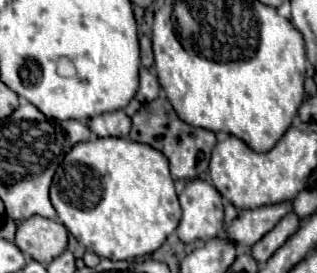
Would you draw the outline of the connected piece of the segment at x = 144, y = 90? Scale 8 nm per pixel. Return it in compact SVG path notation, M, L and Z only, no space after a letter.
M141 67L139 71L139 91L137 91L137 99L141 103L147 103L147 101L153 101L159 97L159 91L161 91L161 85L159 85L159 79L153 71Z

